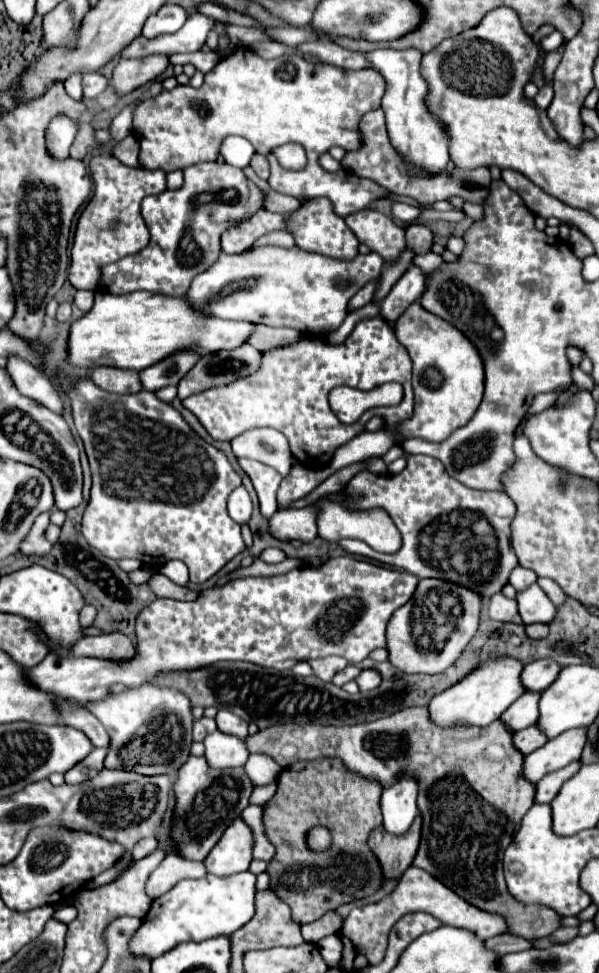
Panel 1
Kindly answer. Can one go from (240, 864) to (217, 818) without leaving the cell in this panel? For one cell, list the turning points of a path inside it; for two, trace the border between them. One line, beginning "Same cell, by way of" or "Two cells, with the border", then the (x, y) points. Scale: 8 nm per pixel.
Two cells, with the border (204, 861), (211, 853), (211, 850), (214, 849), (215, 844), (223, 837), (224, 831), (231, 825), (231, 822), (241, 817)

